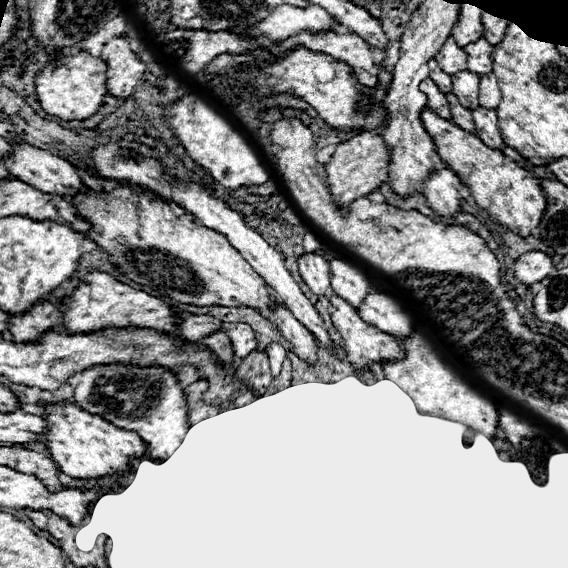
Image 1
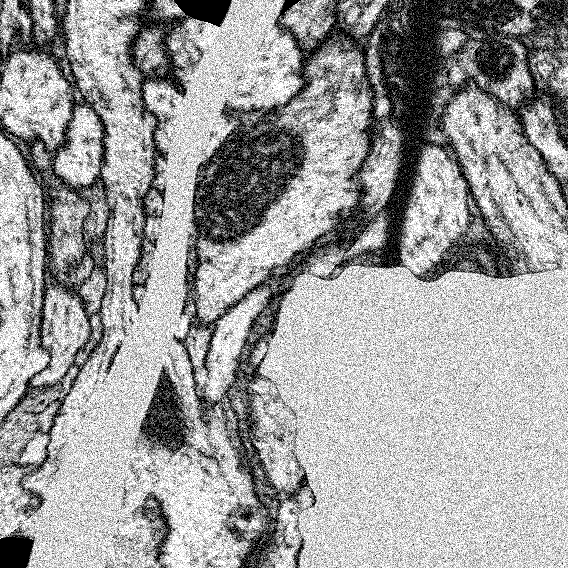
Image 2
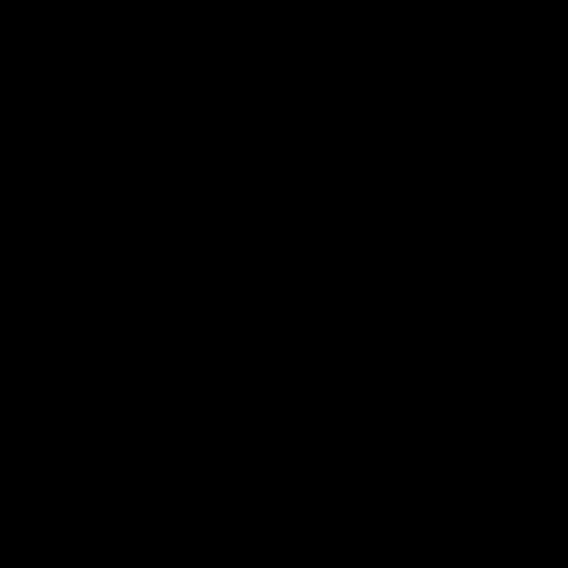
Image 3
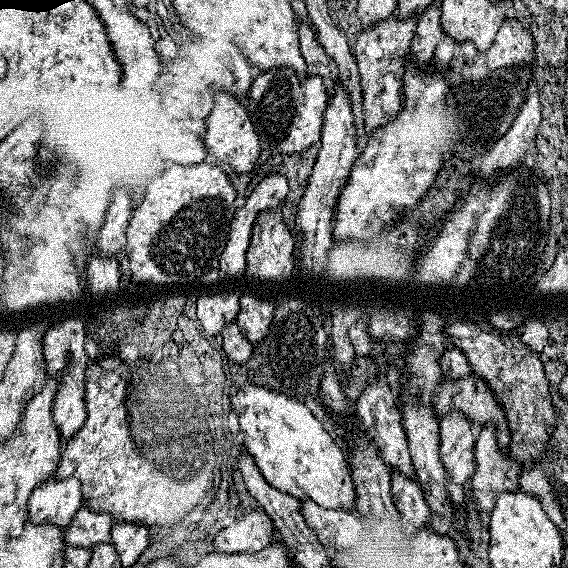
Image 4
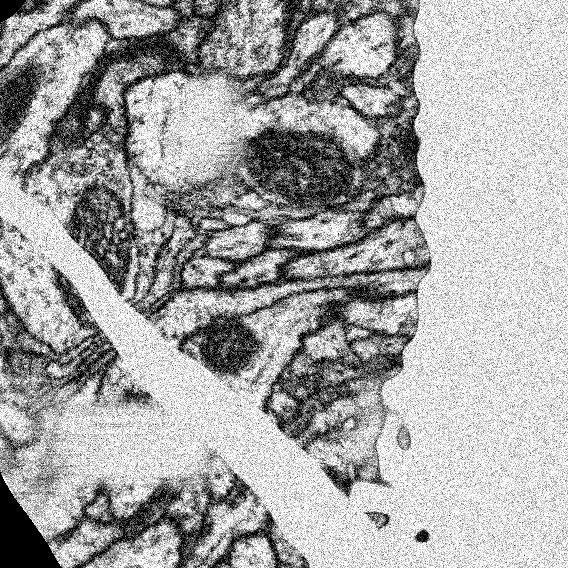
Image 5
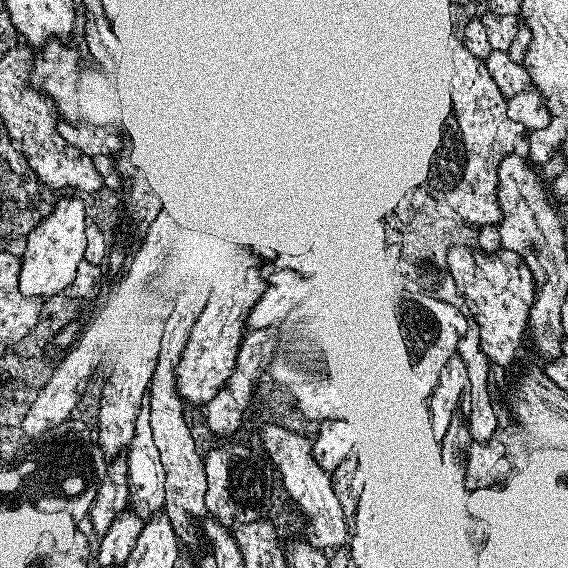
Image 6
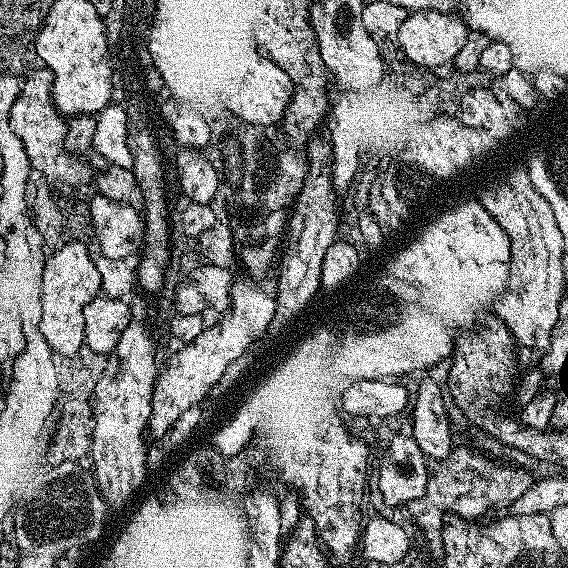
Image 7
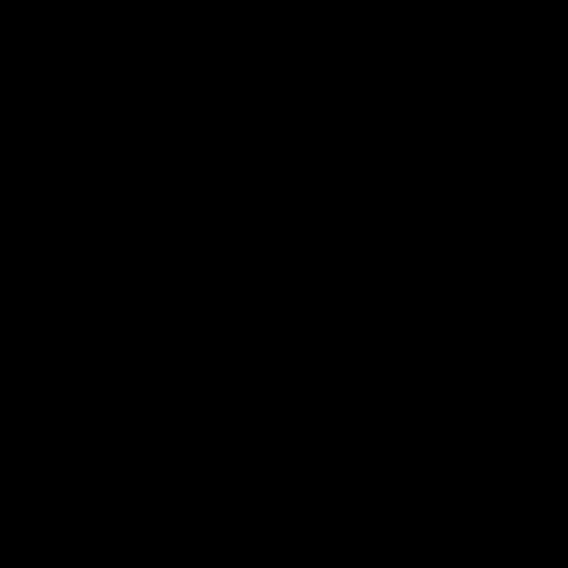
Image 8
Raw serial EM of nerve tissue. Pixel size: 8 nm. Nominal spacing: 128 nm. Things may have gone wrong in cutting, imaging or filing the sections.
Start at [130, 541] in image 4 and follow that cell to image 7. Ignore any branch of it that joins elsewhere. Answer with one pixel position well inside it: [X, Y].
[482, 110]

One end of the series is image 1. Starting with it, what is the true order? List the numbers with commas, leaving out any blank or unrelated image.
1, 2, 7, 5, 6, 4

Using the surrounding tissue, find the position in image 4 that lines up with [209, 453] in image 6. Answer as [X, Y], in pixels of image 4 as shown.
[307, 123]

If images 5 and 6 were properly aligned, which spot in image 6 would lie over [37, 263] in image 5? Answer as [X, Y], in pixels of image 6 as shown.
[464, 115]

